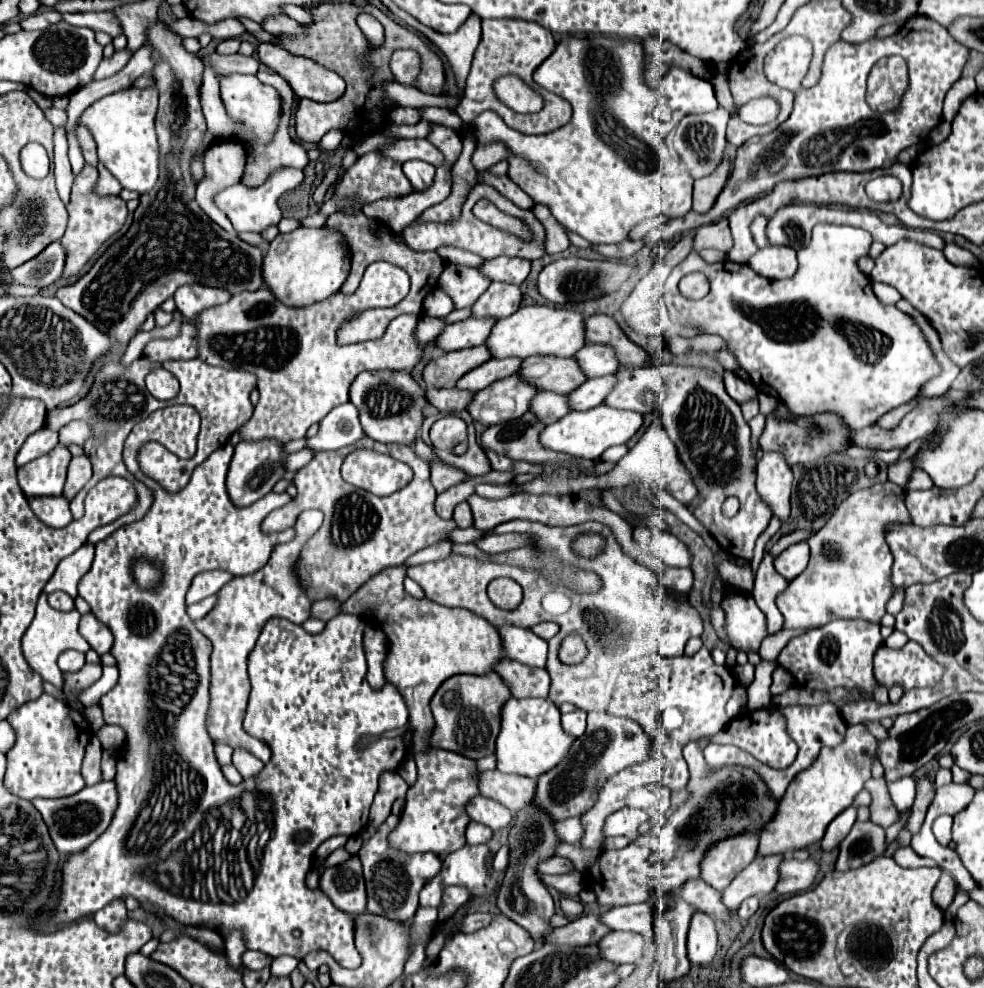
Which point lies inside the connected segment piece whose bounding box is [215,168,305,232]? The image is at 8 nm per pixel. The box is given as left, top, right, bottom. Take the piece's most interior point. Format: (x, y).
(250, 209)

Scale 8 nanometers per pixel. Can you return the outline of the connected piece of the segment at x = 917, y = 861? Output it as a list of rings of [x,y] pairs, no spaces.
[[[899,848],[893,856],[897,860],[899,866],[905,866],[905,868],[921,868],[921,866],[937,866],[933,860],[927,860],[927,858],[921,858],[919,854],[915,854],[911,848]]]

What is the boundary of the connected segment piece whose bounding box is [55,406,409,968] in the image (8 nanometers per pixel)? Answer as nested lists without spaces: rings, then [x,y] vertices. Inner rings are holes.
[[[167,406],[163,410],[155,410],[149,418],[145,418],[143,422],[139,422],[131,434],[127,436],[125,440],[125,450],[123,450],[123,460],[125,460],[125,466],[129,468],[131,474],[135,474],[139,480],[143,480],[155,494],[155,502],[149,510],[149,514],[141,520],[141,522],[135,522],[135,524],[129,524],[129,526],[123,526],[119,530],[115,530],[111,536],[107,536],[105,540],[101,540],[97,546],[95,546],[95,560],[93,560],[93,566],[91,570],[81,578],[79,582],[79,596],[83,600],[87,600],[87,604],[91,606],[91,612],[95,614],[95,618],[99,622],[103,622],[115,642],[113,642],[113,648],[111,648],[111,654],[115,656],[117,660],[117,668],[119,668],[119,682],[117,686],[107,692],[107,696],[103,696],[101,700],[101,710],[103,710],[103,718],[107,724],[117,724],[121,726],[125,732],[127,732],[127,750],[125,754],[119,756],[119,762],[117,762],[117,776],[115,776],[115,784],[119,788],[119,808],[115,810],[115,816],[113,816],[113,822],[111,826],[83,852],[79,854],[71,854],[67,858],[67,862],[63,864],[63,896],[61,896],[61,902],[57,906],[57,912],[55,912],[55,920],[59,922],[71,922],[71,920],[77,920],[81,916],[87,916],[87,914],[95,914],[97,910],[101,910],[105,904],[109,904],[111,900],[115,898],[125,898],[125,896],[133,896],[137,898],[141,904],[157,904],[167,916],[173,916],[175,920],[179,920],[181,924],[187,924],[187,926],[203,926],[203,924],[215,924],[215,928],[221,932],[221,934],[227,934],[235,928],[239,928],[241,932],[245,932],[245,938],[247,938],[247,948],[251,950],[259,950],[271,958],[277,958],[277,956],[295,956],[297,960],[303,960],[309,952],[317,952],[317,950],[325,950],[329,952],[341,966],[345,968],[357,968],[361,964],[361,956],[359,952],[355,950],[355,918],[347,912],[341,912],[339,908],[335,908],[331,904],[331,900],[323,894],[323,890],[315,888],[307,888],[305,884],[305,874],[309,872],[311,864],[313,864],[313,854],[317,850],[317,846],[321,842],[325,842],[329,836],[335,836],[335,834],[343,834],[343,836],[355,836],[359,834],[365,824],[367,824],[367,818],[369,818],[369,806],[373,802],[373,796],[377,792],[377,782],[379,782],[379,776],[387,770],[395,770],[399,768],[399,764],[405,760],[408,754],[408,747],[406,746],[403,737],[397,736],[397,738],[389,738],[385,736],[385,732],[391,732],[391,730],[405,730],[407,722],[409,722],[409,710],[403,702],[403,696],[399,694],[399,690],[391,684],[391,682],[385,682],[385,686],[381,690],[373,690],[365,678],[367,674],[367,660],[365,660],[365,650],[363,650],[363,630],[365,630],[365,624],[359,616],[353,616],[353,614],[337,614],[335,618],[331,618],[325,626],[325,630],[321,634],[309,634],[305,632],[299,624],[293,624],[285,618],[271,618],[263,630],[261,630],[261,636],[257,640],[257,646],[253,648],[253,652],[249,654],[249,680],[251,683],[251,692],[248,700],[248,706],[245,715],[245,730],[251,734],[251,736],[257,736],[257,738],[263,738],[263,742],[269,744],[271,748],[271,762],[253,778],[249,780],[243,780],[241,784],[231,784],[227,782],[227,778],[223,776],[221,772],[221,766],[215,758],[215,752],[213,752],[213,738],[209,736],[207,732],[207,712],[209,712],[209,702],[211,702],[211,694],[209,694],[209,688],[211,688],[211,668],[209,668],[209,656],[211,656],[211,642],[197,630],[195,622],[189,618],[187,614],[187,606],[185,606],[185,594],[193,582],[193,578],[201,572],[209,572],[209,570],[225,570],[233,576],[247,576],[247,574],[253,574],[257,570],[261,570],[267,560],[269,560],[269,554],[273,550],[275,544],[281,544],[281,542],[289,542],[295,538],[295,528],[287,528],[283,532],[273,532],[273,534],[265,534],[261,532],[261,524],[263,520],[277,508],[283,508],[285,504],[291,502],[291,496],[287,492],[283,494],[277,494],[277,492],[269,492],[267,496],[263,496],[261,500],[257,500],[255,504],[251,506],[245,506],[245,508],[239,508],[231,502],[229,494],[227,494],[227,486],[225,486],[225,480],[227,480],[227,470],[229,470],[229,462],[231,462],[231,456],[234,454],[234,447],[227,443],[223,448],[215,450],[203,464],[199,464],[193,474],[191,474],[191,480],[187,482],[187,486],[179,492],[167,492],[157,480],[149,478],[147,474],[141,472],[139,468],[139,462],[137,462],[137,454],[139,450],[147,444],[147,442],[157,442],[161,446],[165,446],[169,452],[179,452],[177,456],[187,460],[187,458],[193,458],[196,452],[196,437],[200,431],[201,418],[199,413],[195,408],[191,406]],[[133,558],[149,558],[153,562],[157,562],[163,572],[165,572],[165,580],[163,580],[163,586],[157,588],[155,592],[143,592],[137,588],[137,584],[133,584],[133,578],[131,578],[131,560]],[[183,698],[191,698],[185,706],[183,706]],[[363,738],[371,738],[371,742],[367,742],[365,748],[359,748],[361,740]],[[213,834],[213,840],[209,840],[209,848],[213,848],[215,852],[215,864],[195,864],[195,860],[199,860],[199,852],[201,850],[207,850],[205,844],[201,844],[201,838],[203,836],[209,836]],[[293,930],[301,930],[301,938],[293,938],[291,932]]]

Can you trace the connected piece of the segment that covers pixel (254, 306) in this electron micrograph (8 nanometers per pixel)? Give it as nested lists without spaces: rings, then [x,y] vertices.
[[[389,262],[367,266],[359,288],[353,294],[331,294],[329,298],[293,308],[273,296],[269,288],[241,292],[227,304],[209,308],[195,322],[199,328],[199,358],[211,366],[247,370],[257,376],[261,394],[255,414],[243,428],[243,440],[277,438],[291,442],[303,438],[311,424],[321,422],[335,406],[349,402],[349,386],[363,370],[413,370],[421,360],[425,344],[417,342],[417,314],[397,316],[387,334],[373,342],[337,344],[337,330],[361,310],[399,304],[409,292],[409,274]]]

